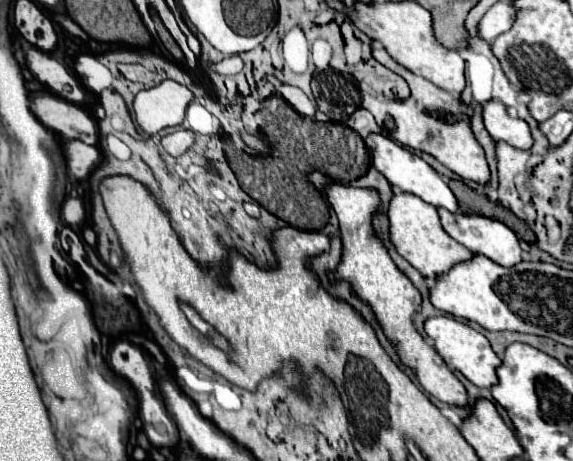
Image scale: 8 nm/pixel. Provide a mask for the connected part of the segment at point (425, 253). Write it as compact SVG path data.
M403 193L393 195L389 203L389 221L391 221L391 241L395 243L397 251L415 267L423 277L437 279L439 275L447 273L455 263L463 263L471 259L473 251L457 243L441 225L439 213L429 203L423 203L423 199Z

